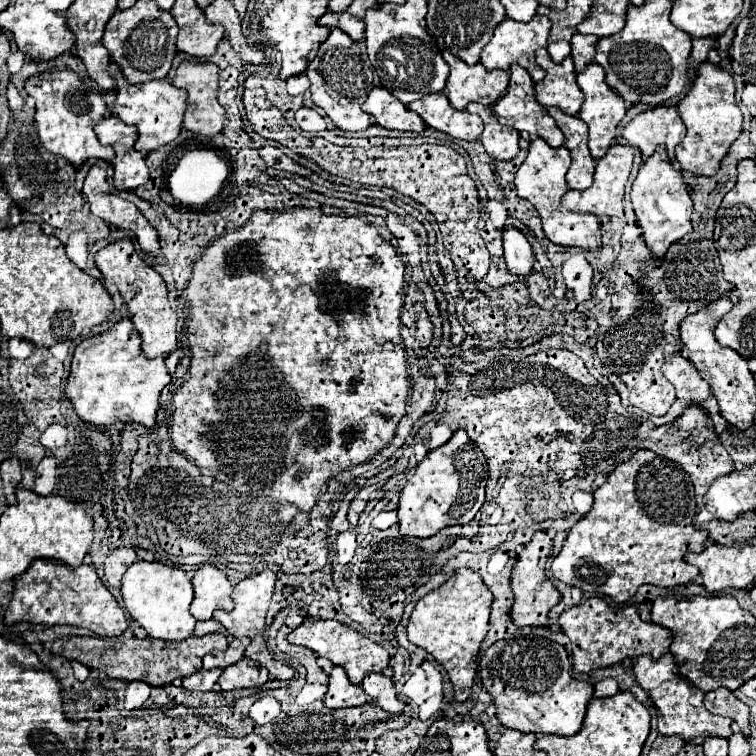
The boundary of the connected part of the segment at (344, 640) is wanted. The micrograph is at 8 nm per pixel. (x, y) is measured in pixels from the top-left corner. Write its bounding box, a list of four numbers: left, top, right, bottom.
[287,617,389,685]

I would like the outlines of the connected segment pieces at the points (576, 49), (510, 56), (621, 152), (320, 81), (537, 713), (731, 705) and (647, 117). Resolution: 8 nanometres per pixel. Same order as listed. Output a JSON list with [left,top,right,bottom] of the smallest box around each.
[[571,33,599,73],[481,15,551,83],[563,145,633,217],[307,29,373,131],[479,635,593,737],[703,687,751,737],[621,107,685,163]]

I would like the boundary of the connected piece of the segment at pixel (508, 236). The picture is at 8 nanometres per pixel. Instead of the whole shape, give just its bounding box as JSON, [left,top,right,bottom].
[503,227,535,277]

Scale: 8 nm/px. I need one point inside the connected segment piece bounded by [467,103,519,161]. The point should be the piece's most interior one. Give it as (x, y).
(501, 142)

